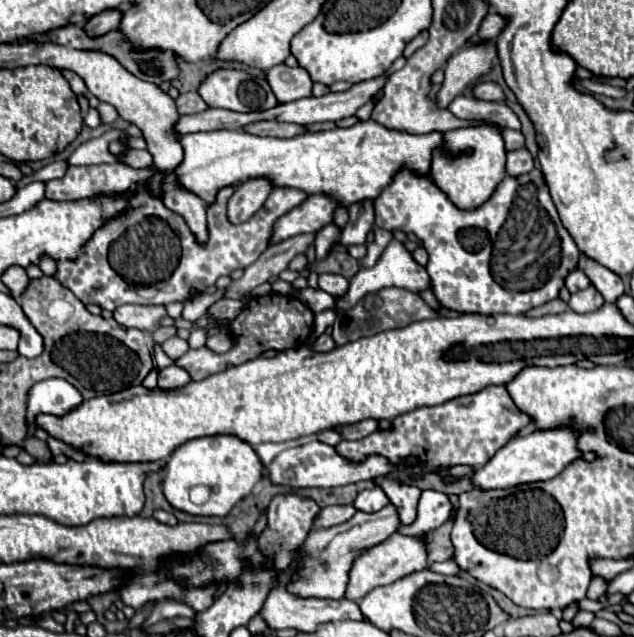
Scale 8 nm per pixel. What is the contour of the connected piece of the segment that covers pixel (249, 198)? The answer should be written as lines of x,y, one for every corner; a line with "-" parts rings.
251,178
249,182
237,186
235,194
229,198
227,204
229,222
239,224
249,220
263,206
271,190
273,190
273,182
269,182
269,178

